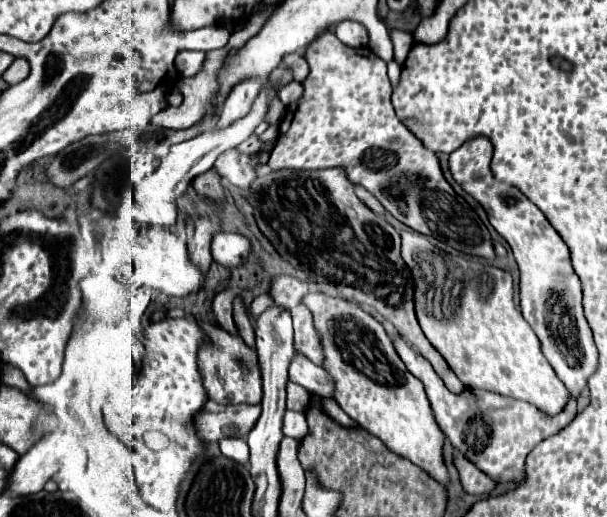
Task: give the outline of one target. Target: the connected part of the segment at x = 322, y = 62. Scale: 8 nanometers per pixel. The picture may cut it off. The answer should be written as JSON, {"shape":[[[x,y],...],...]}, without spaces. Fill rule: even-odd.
{"shape":[[[323,33],[319,41],[313,41],[307,47],[305,59],[309,63],[309,75],[305,77],[303,95],[297,101],[293,121],[283,121],[279,125],[279,139],[271,151],[269,167],[271,169],[329,169],[341,167],[347,173],[347,179],[355,185],[365,187],[395,219],[405,223],[417,233],[435,237],[457,251],[493,259],[493,243],[487,227],[481,223],[477,213],[459,197],[453,187],[445,181],[439,159],[433,151],[425,149],[413,133],[409,133],[395,117],[391,105],[391,83],[387,77],[387,63],[369,47],[347,47],[333,33]]]}

